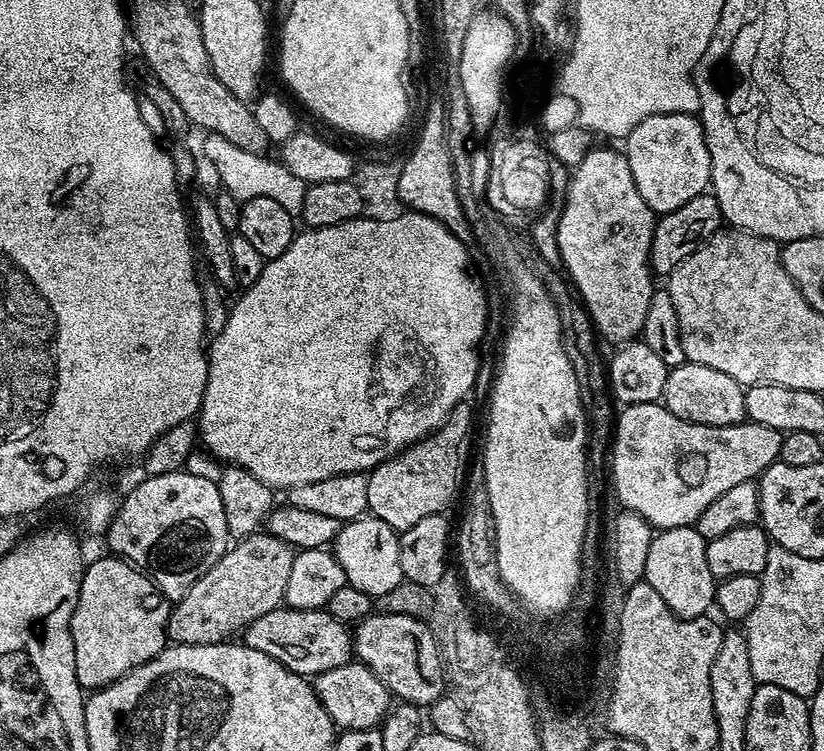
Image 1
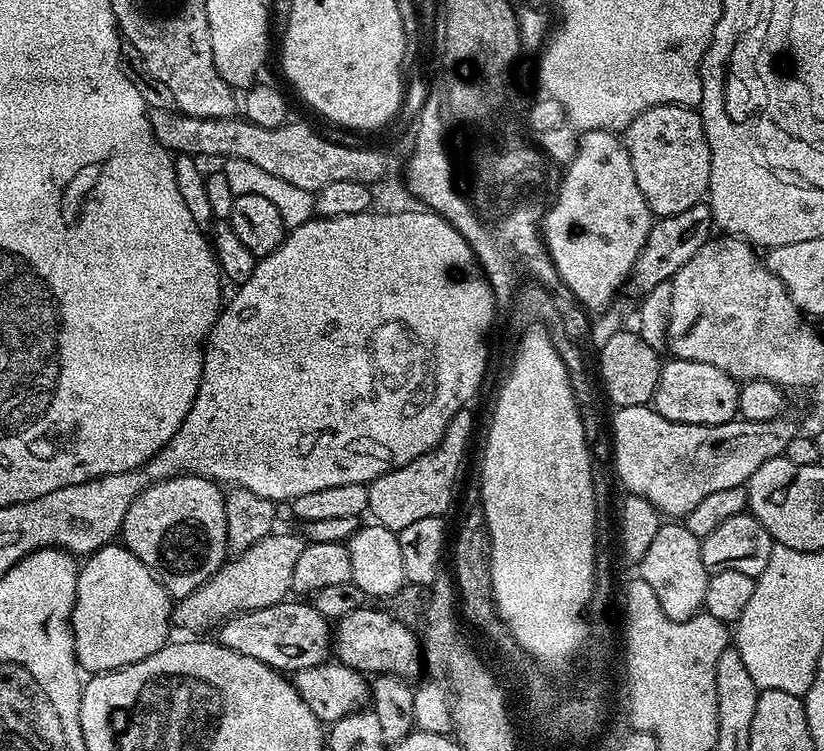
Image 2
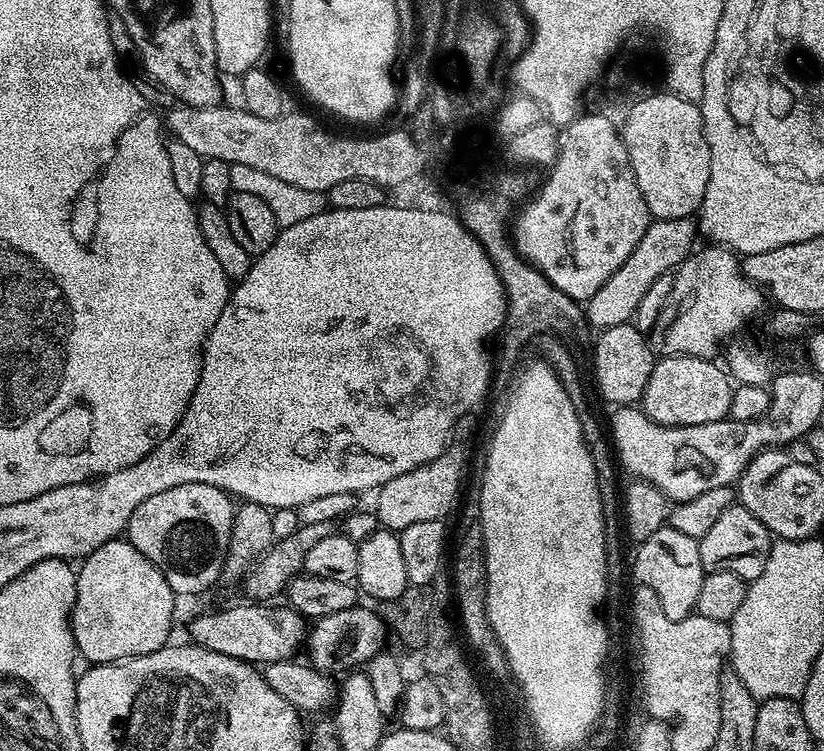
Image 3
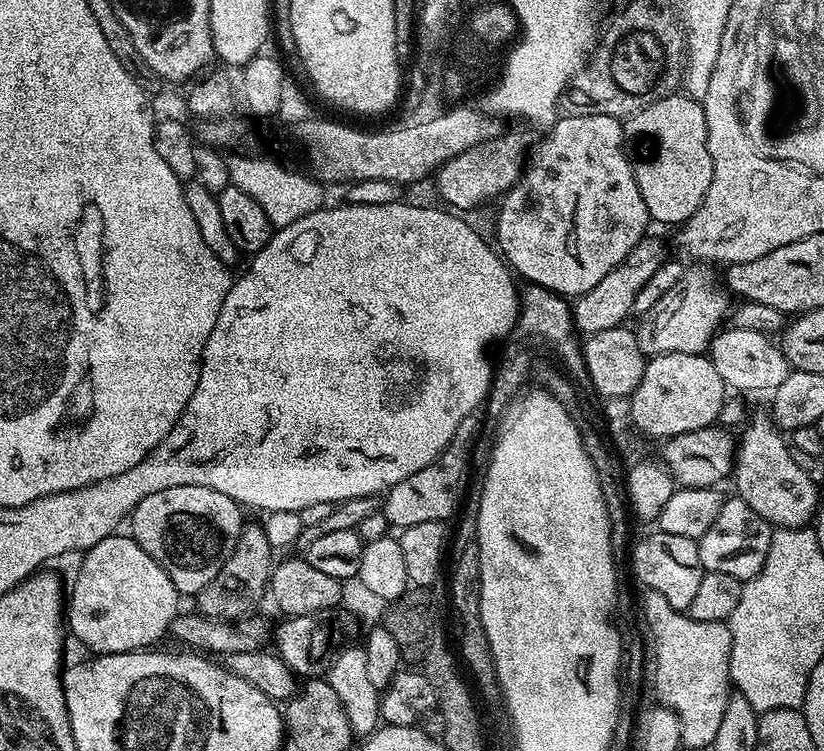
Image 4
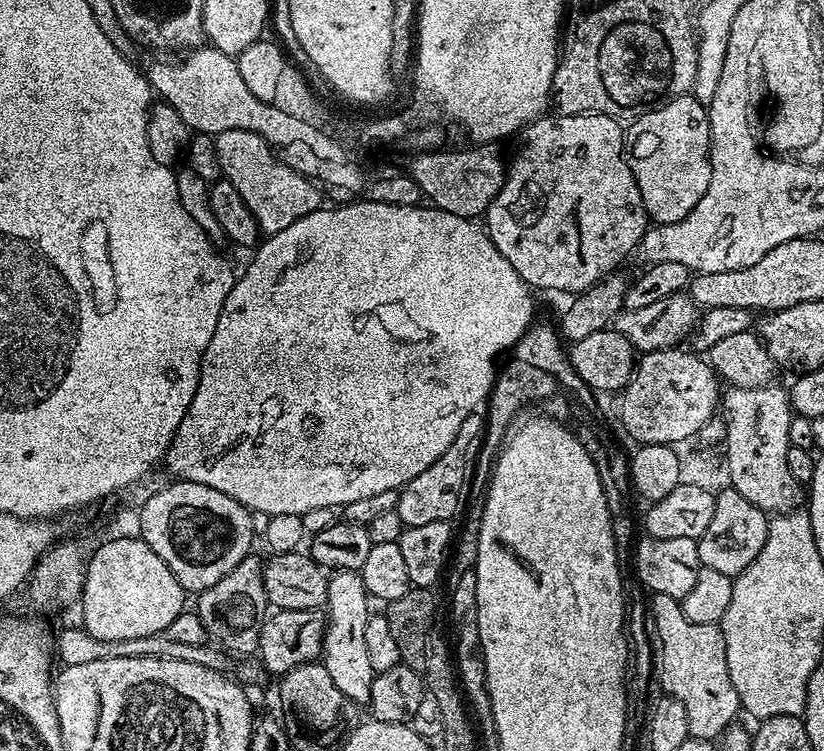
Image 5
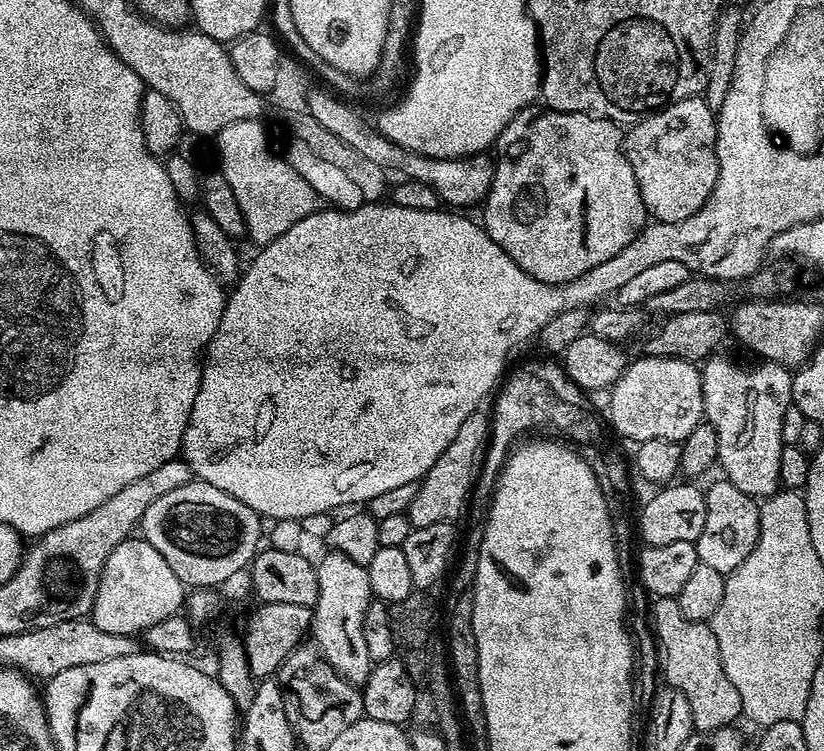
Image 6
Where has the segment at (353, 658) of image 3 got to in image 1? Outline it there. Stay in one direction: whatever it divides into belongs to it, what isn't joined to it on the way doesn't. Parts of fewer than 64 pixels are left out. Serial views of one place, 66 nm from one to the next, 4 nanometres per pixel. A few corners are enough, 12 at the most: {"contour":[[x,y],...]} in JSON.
{"contour":[[377,611],[354,628],[354,656],[397,701],[430,706],[433,635]]}

